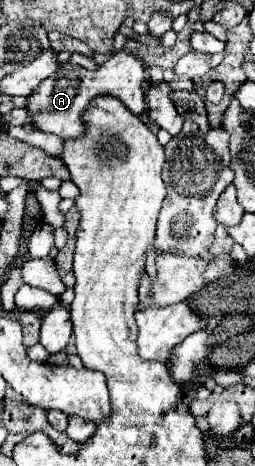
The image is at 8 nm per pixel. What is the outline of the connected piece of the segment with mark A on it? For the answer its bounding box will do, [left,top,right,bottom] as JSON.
[27,49,147,139]

